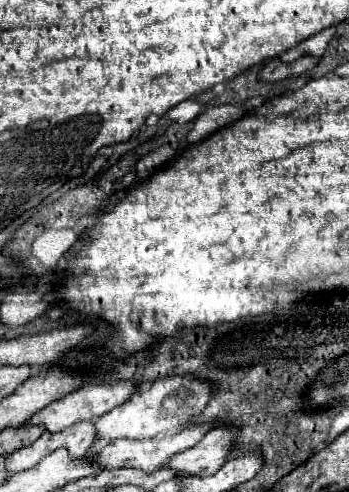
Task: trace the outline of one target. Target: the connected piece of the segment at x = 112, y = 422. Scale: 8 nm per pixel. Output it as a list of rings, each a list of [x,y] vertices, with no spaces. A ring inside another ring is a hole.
[[[175,375],[175,377],[163,377],[153,381],[151,385],[137,391],[129,401],[123,405],[111,409],[95,423],[95,439],[97,441],[117,441],[117,439],[131,439],[131,441],[143,441],[163,435],[173,435],[185,429],[189,423],[201,421],[201,411],[209,403],[213,395],[213,385],[207,381],[199,381],[191,375]]]

